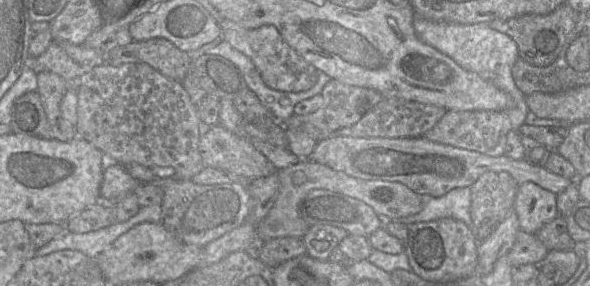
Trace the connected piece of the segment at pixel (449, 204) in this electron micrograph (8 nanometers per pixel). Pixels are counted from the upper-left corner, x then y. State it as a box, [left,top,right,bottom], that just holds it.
[393,187,473,228]

